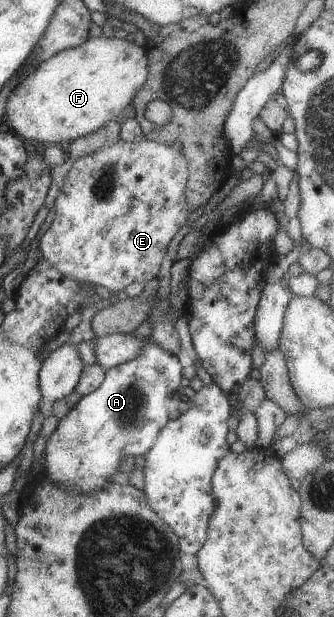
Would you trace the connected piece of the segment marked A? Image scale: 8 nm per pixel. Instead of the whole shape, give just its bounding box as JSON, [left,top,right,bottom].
[45,342,182,493]

